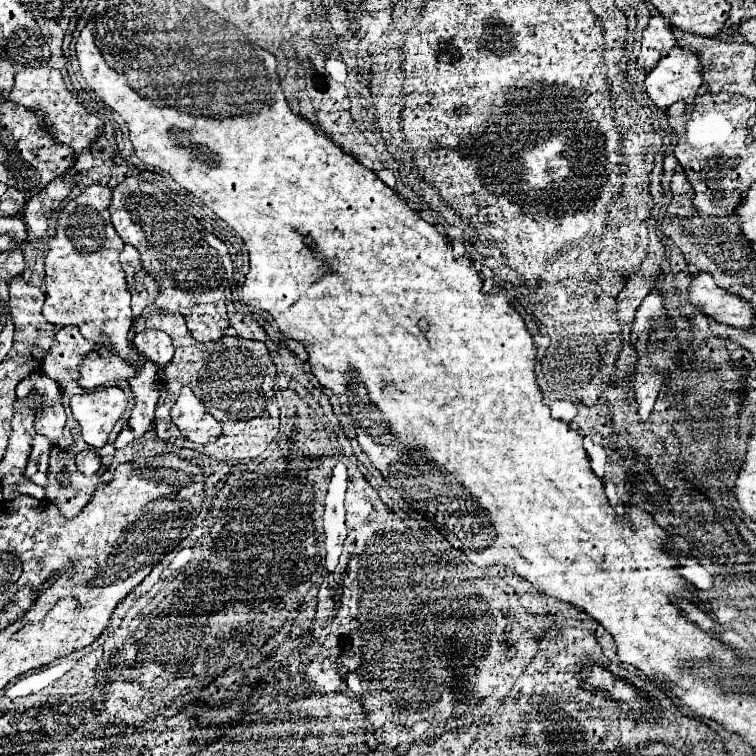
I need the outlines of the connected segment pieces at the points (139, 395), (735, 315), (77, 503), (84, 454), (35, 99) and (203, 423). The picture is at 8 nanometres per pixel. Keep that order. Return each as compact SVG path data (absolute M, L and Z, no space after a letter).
M149 361L143 367L137 367L137 375L129 379L131 391L135 395L135 407L131 411L129 427L133 429L137 439L151 429L153 417L155 417L155 403L157 403L155 373L157 373L157 367Z
M697 273L691 277L689 297L691 303L707 317L743 331L753 329L753 305L737 295L727 293L725 289L719 289L713 283L713 277L709 277L707 273Z
M79 471L77 473L53 473L53 477L49 477L47 499L59 507L65 519L71 519L89 503L97 485L99 485L99 475L81 477Z
M81 451L75 459L77 459L77 467L81 473L97 473L97 469L101 467L99 455L95 451Z
M47 65L41 67L23 67L17 75L15 75L15 85L9 91L9 101L25 105L27 109L35 109L45 121L51 123L55 137L59 139L59 143L67 143L71 145L71 149L79 155L85 147L91 147L91 143L95 141L95 135L99 135L99 131L103 131L105 127L105 117L99 115L97 111L89 111L89 107L85 103L81 103L63 83L63 77L57 69L51 69Z
M189 387L181 389L181 395L171 409L171 421L193 443L217 441L223 433L221 423L215 421Z

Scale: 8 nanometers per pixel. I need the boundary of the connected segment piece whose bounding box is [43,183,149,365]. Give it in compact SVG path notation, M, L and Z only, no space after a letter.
M93 183L67 201L59 211L55 235L49 239L49 253L45 257L43 283L47 287L47 299L43 305L43 315L49 323L77 325L85 339L97 345L109 345L131 365L143 365L149 359L139 355L129 339L133 321L129 305L131 293L127 289L125 271L119 263L123 241L113 229L107 209L109 203L111 189L101 183Z

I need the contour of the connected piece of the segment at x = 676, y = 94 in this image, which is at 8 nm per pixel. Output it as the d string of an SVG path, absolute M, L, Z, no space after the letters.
M673 47L669 51L669 55L663 57L657 63L657 67L647 75L645 85L647 85L647 93L653 99L653 103L663 111L667 111L673 103L677 103L681 99L685 103L693 103L697 89L703 85L703 63L699 61L697 53L689 53L681 47Z

